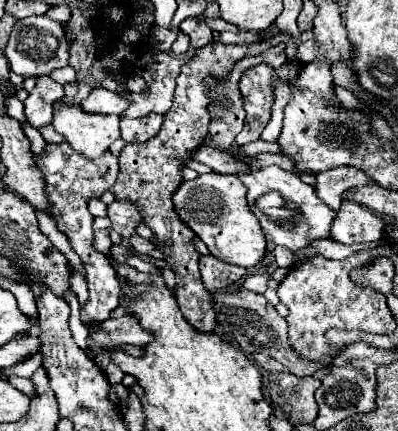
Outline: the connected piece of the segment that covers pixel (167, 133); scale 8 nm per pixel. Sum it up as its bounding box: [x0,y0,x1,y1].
[111,32,287,332]

